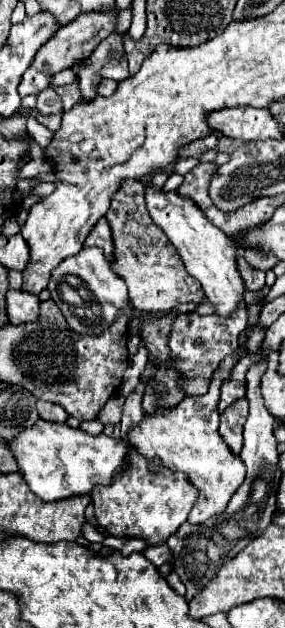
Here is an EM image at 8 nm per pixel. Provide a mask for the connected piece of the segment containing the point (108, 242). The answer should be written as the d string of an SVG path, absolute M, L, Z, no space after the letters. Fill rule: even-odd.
M99 219L99 223L95 225L95 231L91 231L91 235L85 239L85 247L101 247L105 257L113 263L115 261L115 247L113 247L113 235L111 235L111 227L107 223L107 219Z

